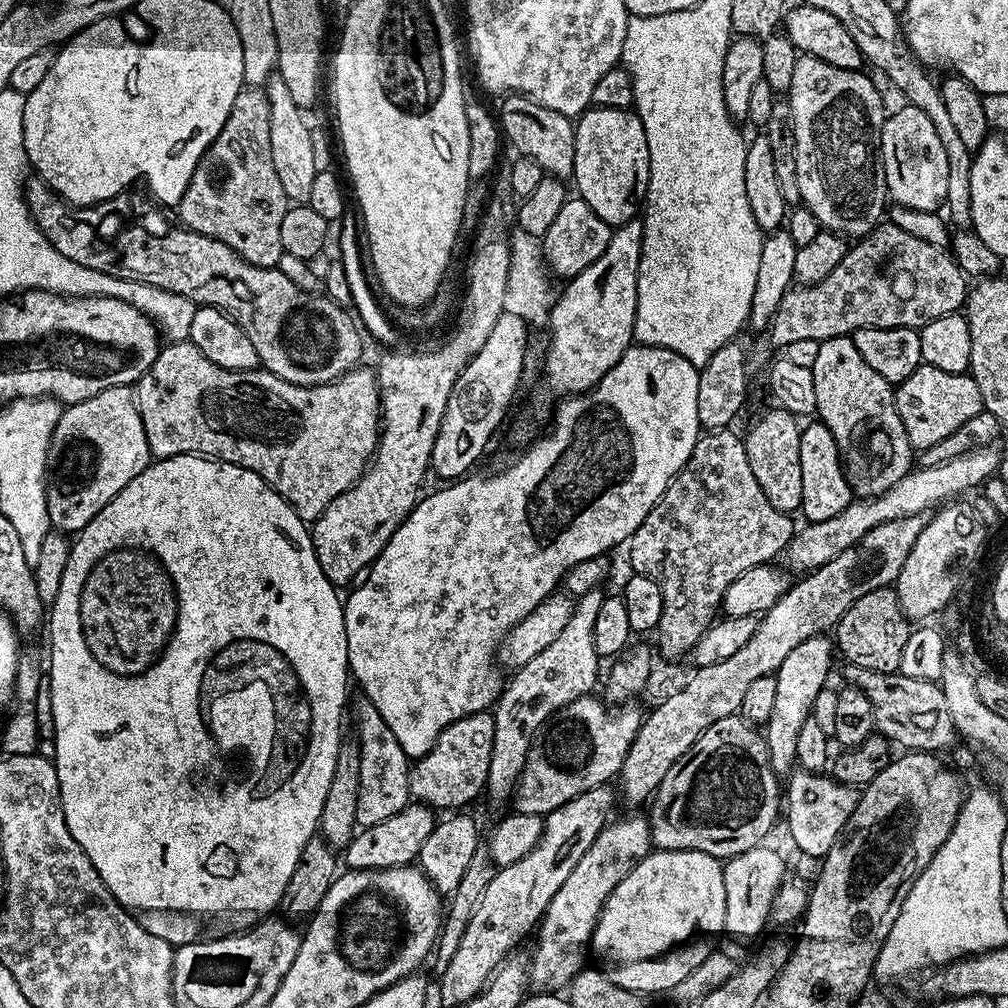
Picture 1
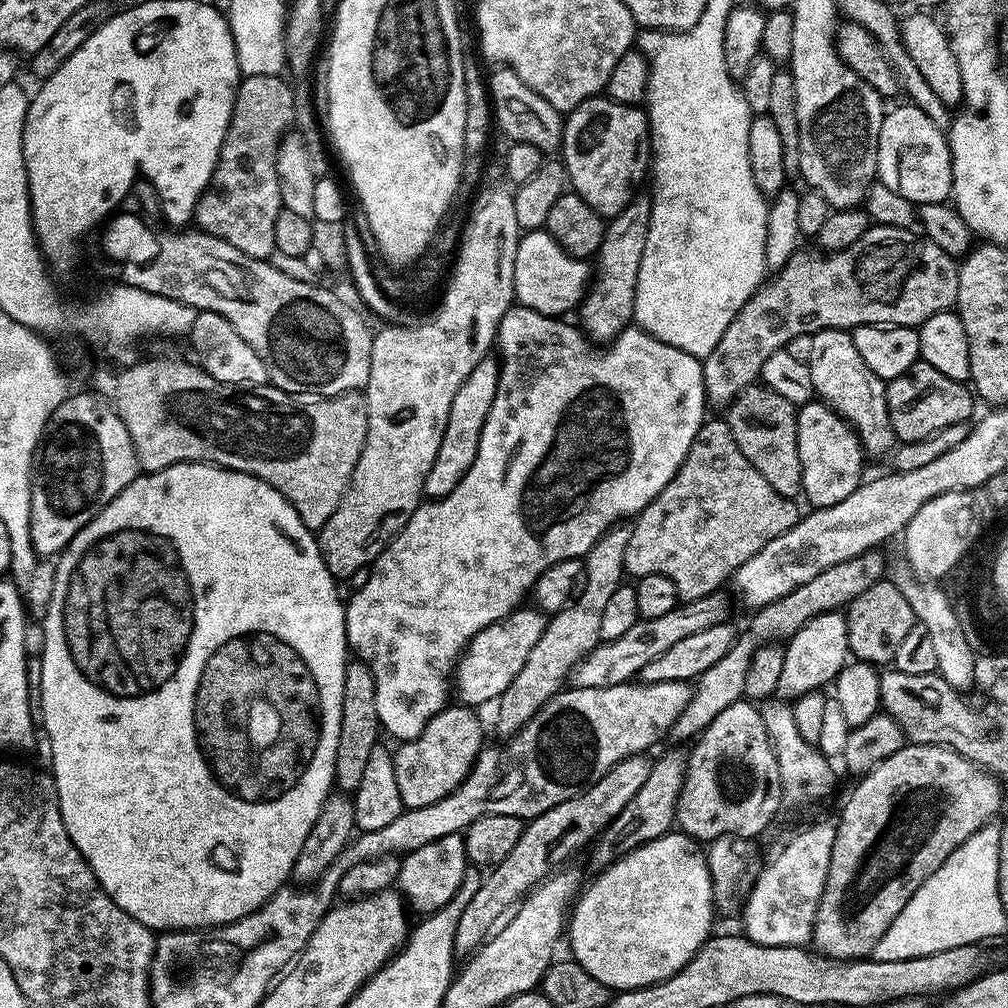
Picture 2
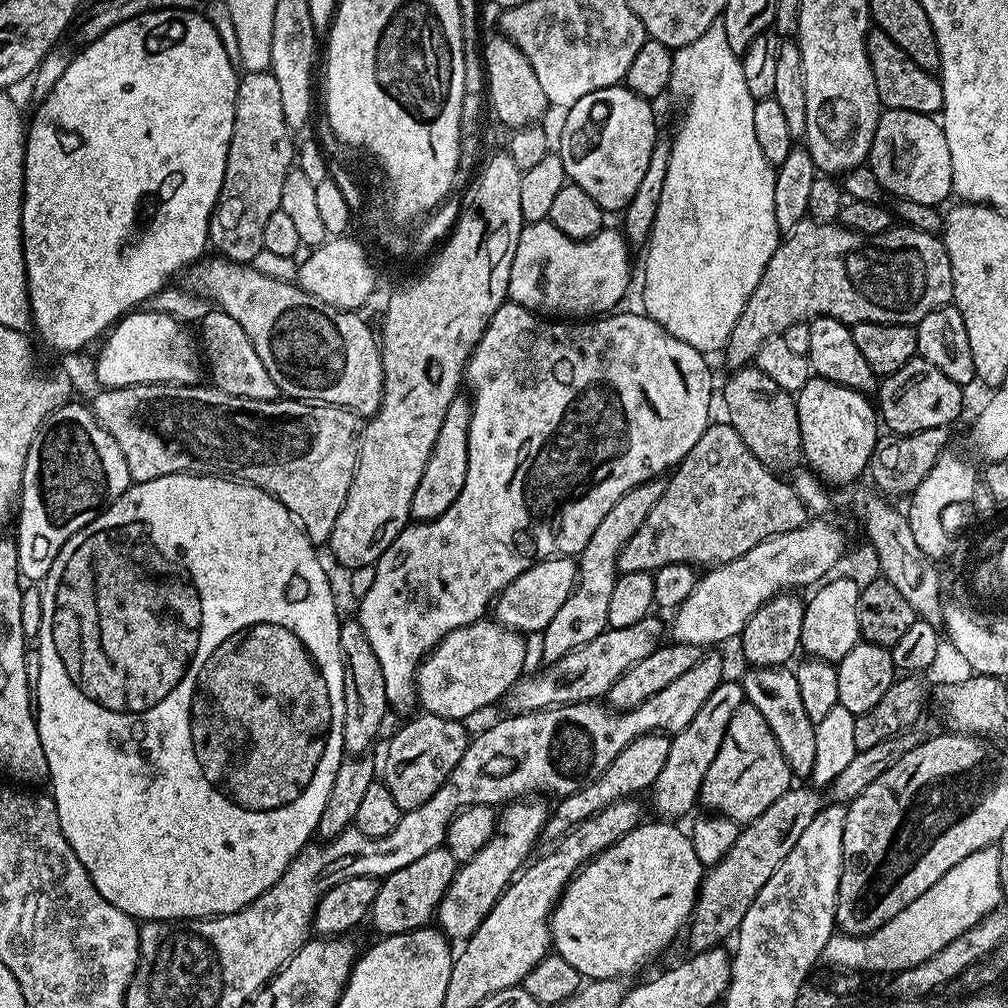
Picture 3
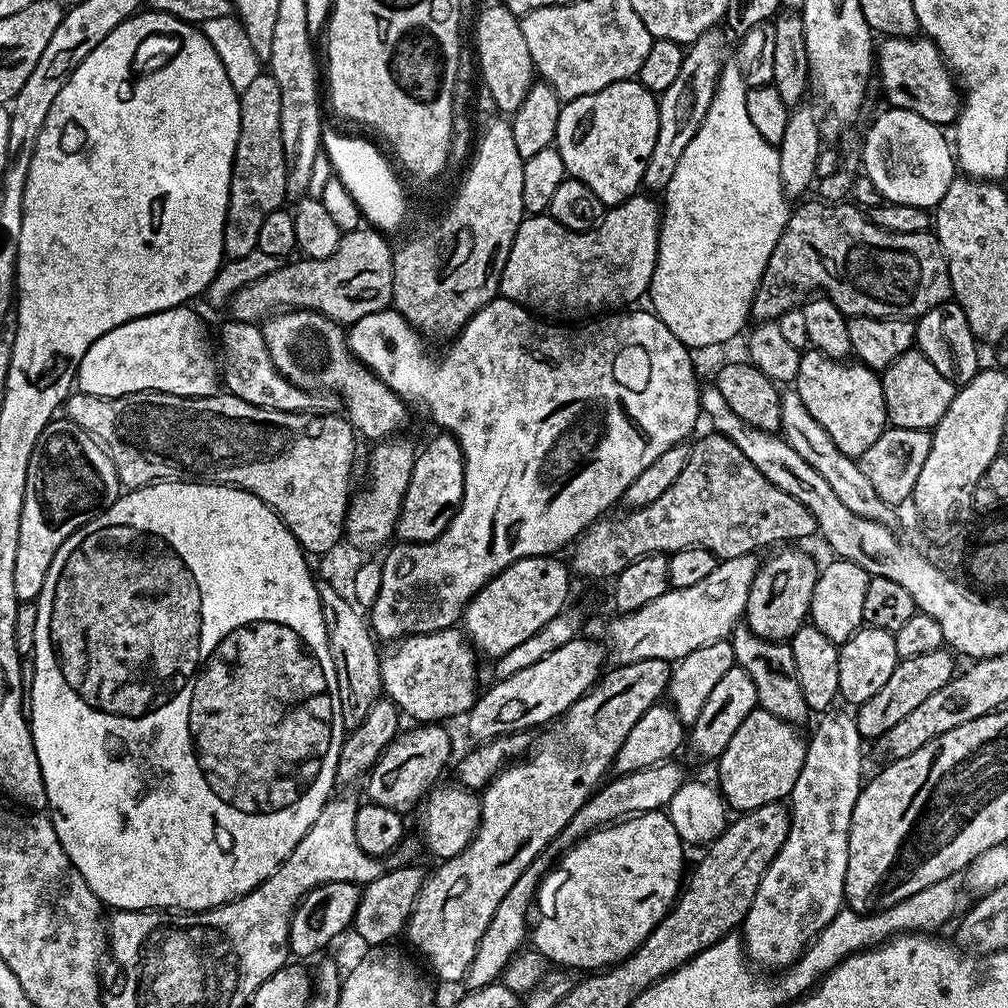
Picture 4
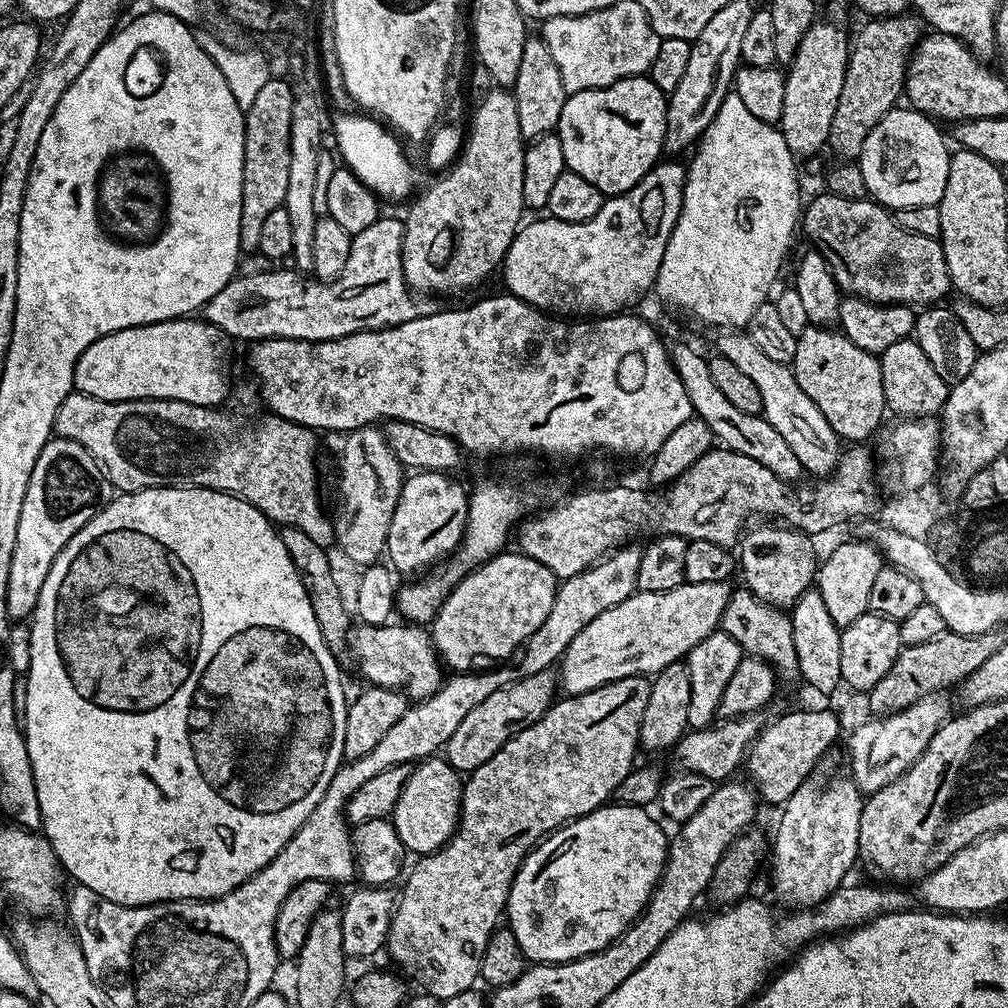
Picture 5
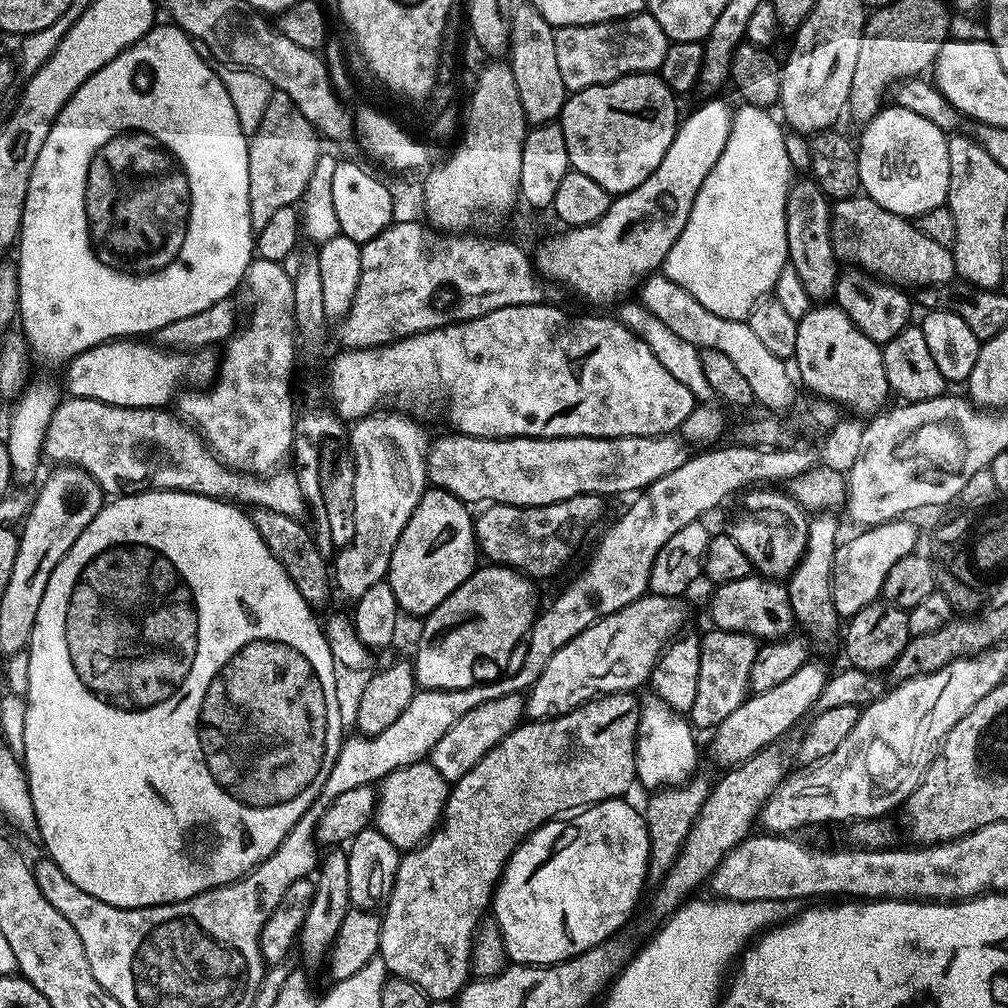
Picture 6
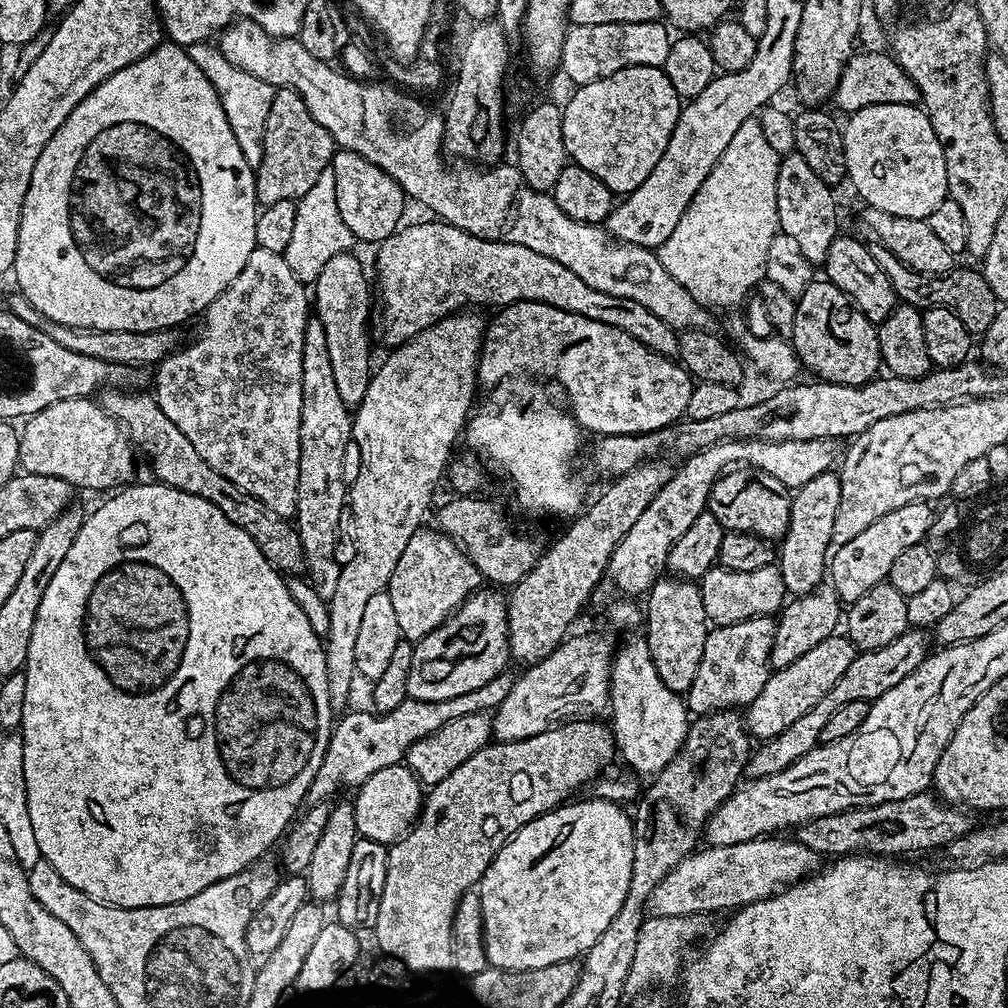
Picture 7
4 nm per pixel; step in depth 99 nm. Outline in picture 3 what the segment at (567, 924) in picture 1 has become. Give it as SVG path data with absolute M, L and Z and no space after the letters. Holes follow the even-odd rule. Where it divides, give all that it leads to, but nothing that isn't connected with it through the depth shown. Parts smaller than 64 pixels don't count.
M731 678L725 679L702 702L702 710L694 714L694 719L687 724L686 730L675 733L670 739L670 754L662 766L662 774L653 782L650 789L652 808L661 812L661 817L676 818L684 816L692 807L697 807L700 798L700 787L706 778L706 770L710 770L710 762L714 762L714 754L718 754L718 746L722 746L722 738L726 738L726 726L730 726L730 718L740 704L745 703L744 685Z

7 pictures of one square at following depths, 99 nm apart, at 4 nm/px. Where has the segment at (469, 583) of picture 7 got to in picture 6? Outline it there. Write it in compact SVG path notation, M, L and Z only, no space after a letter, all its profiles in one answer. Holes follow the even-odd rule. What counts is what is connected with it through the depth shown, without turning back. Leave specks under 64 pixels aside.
M429 487L409 521L398 534L394 554L390 554L390 566L386 577L387 584L394 592L401 613L423 618L433 612L443 600L450 598L466 578L478 567L478 545L474 516L469 505L454 498L441 488Z

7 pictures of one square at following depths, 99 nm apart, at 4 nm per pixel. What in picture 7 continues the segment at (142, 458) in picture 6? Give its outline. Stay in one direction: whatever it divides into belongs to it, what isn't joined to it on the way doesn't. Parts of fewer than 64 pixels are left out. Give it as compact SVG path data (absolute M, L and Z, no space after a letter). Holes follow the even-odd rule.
M70 398L54 402L27 417L23 424L19 433L20 468L24 472L62 478L76 490L97 488L104 493L119 489L133 479L134 445L119 422L95 399Z

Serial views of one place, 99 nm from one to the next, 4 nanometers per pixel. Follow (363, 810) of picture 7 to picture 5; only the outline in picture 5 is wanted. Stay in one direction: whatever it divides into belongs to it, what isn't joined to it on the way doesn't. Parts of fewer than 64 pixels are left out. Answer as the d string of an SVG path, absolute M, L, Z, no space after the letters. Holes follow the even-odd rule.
M442 756L427 757L411 769L390 817L405 851L414 856L428 855L453 836L460 821L463 781L461 773Z

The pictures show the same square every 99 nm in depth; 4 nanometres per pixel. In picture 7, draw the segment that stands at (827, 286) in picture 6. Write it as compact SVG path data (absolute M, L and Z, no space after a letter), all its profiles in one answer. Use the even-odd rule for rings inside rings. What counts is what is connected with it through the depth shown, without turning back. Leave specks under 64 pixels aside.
M792 151L781 159L776 183L776 209L779 231L790 234L794 243L802 250L803 257L813 266L823 265L830 246L836 240L836 192L834 188L818 178L802 154Z

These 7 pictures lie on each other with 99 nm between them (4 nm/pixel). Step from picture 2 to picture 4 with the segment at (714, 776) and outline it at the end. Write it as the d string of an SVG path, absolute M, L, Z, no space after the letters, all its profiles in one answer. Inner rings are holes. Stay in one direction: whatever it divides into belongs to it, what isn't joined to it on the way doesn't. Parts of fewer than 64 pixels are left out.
M756 707L746 718L742 718L742 726L730 738L730 746L718 757L720 764L720 780L718 787L720 795L724 797L727 807L743 814L754 810L758 806L766 806L783 801L791 797L794 782L798 782L798 774L802 774L802 762L806 762L808 746L805 737L800 737L801 729L795 724L787 724L782 718L774 718L774 714L765 708Z

